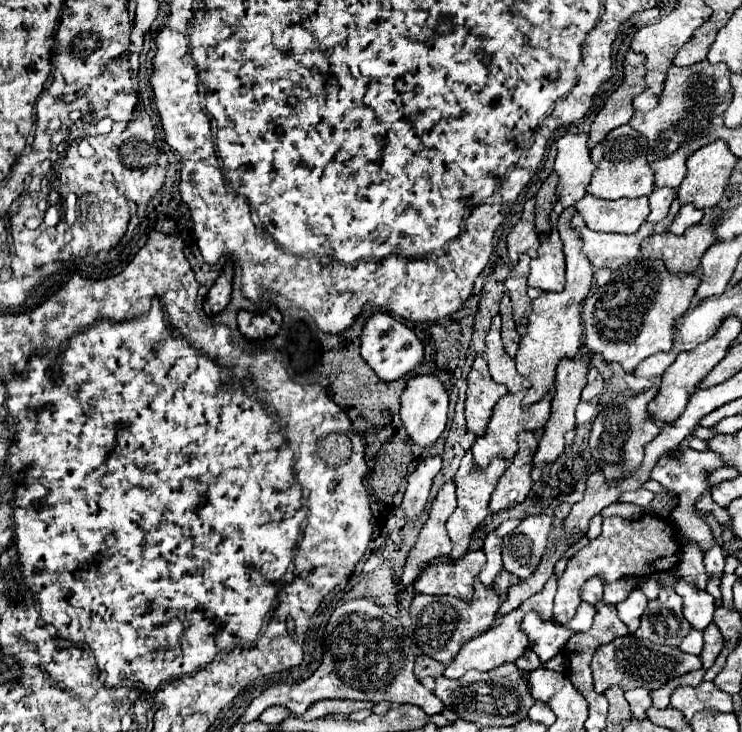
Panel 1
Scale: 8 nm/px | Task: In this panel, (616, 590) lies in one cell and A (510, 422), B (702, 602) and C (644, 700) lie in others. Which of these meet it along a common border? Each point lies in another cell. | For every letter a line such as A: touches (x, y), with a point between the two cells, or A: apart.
A: apart
B: apart
C: apart

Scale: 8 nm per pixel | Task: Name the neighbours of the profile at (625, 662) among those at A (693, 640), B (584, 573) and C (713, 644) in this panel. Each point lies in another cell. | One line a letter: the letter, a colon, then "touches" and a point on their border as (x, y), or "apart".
A: touches (687, 652)
B: apart
C: touches (701, 661)

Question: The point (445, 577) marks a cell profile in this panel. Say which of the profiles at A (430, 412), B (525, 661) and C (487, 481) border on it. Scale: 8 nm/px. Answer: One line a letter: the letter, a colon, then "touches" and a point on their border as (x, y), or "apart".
A: apart
B: apart
C: touches (459, 557)

